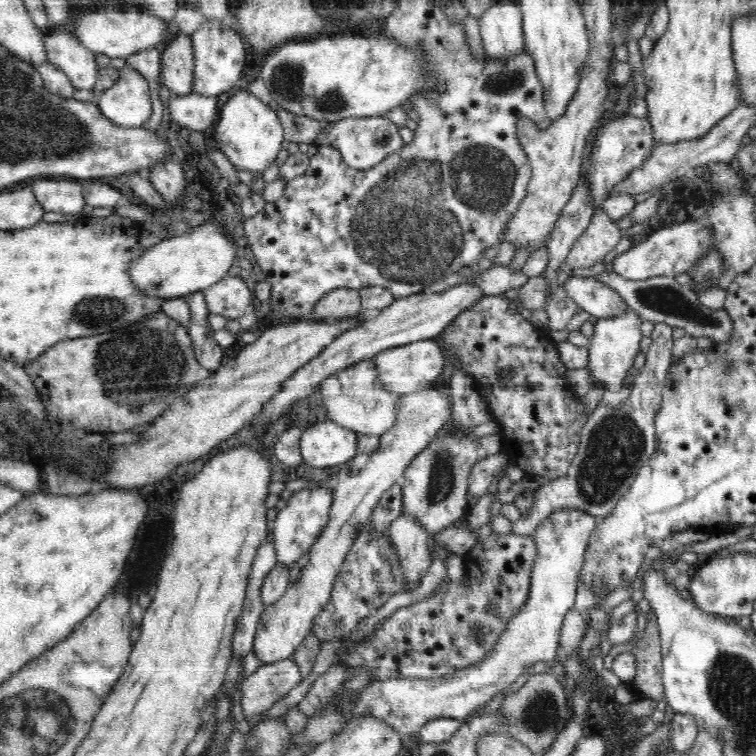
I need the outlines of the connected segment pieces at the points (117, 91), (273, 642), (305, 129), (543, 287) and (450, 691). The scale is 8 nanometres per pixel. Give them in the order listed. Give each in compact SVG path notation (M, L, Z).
M125 65L116 82L94 102L100 112L114 124L142 127L152 112L151 92L147 78L134 67Z
M443 379L440 384L428 390L402 395L402 400L398 402L398 420L394 428L390 428L388 433L379 439L379 448L374 453L358 454L351 462L346 462L346 465L336 468L333 472L336 484L333 489L329 524L308 550L308 562L301 568L298 580L291 583L280 600L265 605L261 614L253 651L262 664L289 659L311 633L314 618L329 604L338 571L353 545L357 532L370 521L381 496L396 482L403 480L405 471L414 458L430 446L440 430L446 427L445 422L450 416L452 403L448 403L451 398L448 398L444 388L450 389L450 384Z
M278 109L277 115L282 123L285 139L288 142L313 143L315 138L332 124L332 122L314 120L284 109Z
M546 277L529 278L518 290L510 289L503 293L508 299L514 302L516 308L526 308L530 312L538 309L544 309L547 304L548 283Z
M565 509L552 514L534 530L532 537L537 554L532 566L530 595L520 612L510 618L506 630L493 646L494 650L482 662L442 678L386 678L374 681L355 698L350 721L369 714L390 725L401 736L417 735L422 726L436 718L466 719L468 714L482 708L498 692L508 692L517 687L538 664L553 660L557 656L563 618L570 609L574 609L588 541L599 522L588 513Z

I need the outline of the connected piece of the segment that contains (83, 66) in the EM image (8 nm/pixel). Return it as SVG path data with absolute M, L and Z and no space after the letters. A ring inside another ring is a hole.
M68 29L44 37L47 61L70 77L77 90L90 91L99 79L95 52L88 50Z

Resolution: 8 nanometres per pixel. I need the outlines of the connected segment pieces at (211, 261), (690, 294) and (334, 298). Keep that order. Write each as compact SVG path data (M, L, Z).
M204 222L202 226L194 226L187 230L182 236L175 236L168 240L162 240L156 246L148 247L128 269L130 278L139 292L148 298L159 298L162 302L172 298L186 298L194 292L206 290L216 284L222 278L228 276L228 269L235 264L237 253L234 241L230 239L228 232L225 232L217 222Z
M604 272L596 278L618 291L628 303L629 308L643 320L654 323L666 323L673 328L683 328L692 338L710 338L713 343L728 342L734 330L732 317L726 309L708 308L698 299L698 293L688 285L681 285L669 276L657 276L644 280L628 280L618 273Z
M350 288L331 290L314 305L313 310L315 316L327 321L355 317L363 311L359 290Z

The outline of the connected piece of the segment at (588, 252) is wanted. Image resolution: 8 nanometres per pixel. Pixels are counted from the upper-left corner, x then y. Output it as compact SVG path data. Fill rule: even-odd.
M603 208L596 209L591 223L566 257L568 268L588 268L599 260L602 261L622 238L617 221L610 218Z

